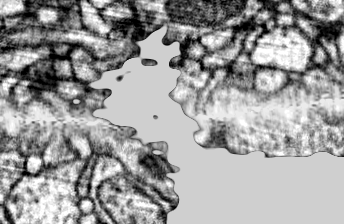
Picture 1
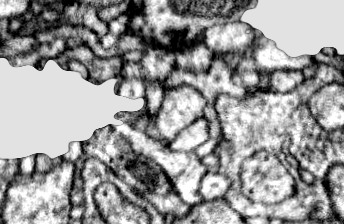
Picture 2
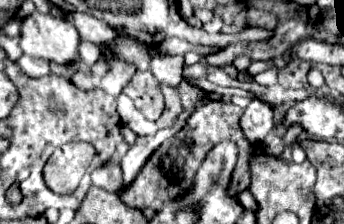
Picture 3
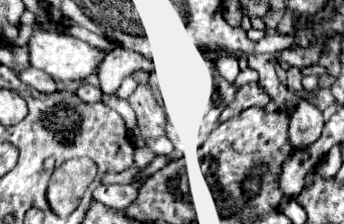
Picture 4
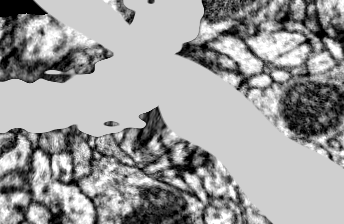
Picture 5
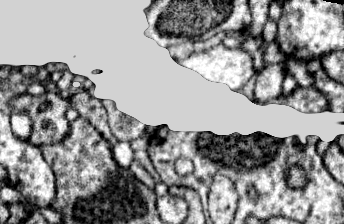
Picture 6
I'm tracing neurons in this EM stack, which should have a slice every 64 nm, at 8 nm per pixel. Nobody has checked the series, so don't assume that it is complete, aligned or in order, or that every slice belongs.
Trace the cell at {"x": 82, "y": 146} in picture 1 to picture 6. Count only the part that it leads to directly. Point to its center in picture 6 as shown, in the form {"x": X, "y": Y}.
{"x": 21, "y": 126}

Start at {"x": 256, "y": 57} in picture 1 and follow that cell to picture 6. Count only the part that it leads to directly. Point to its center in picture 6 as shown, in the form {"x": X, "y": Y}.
{"x": 222, "y": 72}

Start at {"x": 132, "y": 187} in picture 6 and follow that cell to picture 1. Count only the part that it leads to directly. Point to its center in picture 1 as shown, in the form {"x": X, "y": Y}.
{"x": 129, "y": 143}

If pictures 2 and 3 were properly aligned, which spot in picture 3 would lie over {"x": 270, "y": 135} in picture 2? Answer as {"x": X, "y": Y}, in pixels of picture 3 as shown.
{"x": 62, "y": 124}

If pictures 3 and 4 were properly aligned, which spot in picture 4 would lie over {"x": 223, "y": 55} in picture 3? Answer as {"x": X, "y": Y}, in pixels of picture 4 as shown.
{"x": 272, "y": 58}

